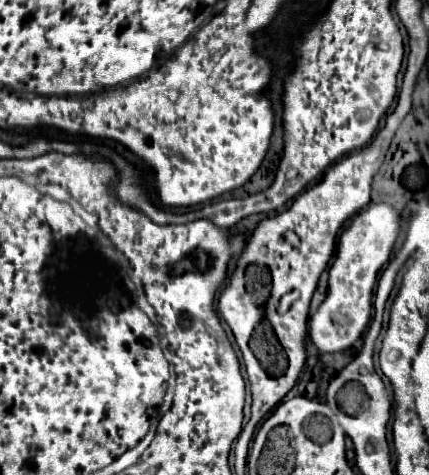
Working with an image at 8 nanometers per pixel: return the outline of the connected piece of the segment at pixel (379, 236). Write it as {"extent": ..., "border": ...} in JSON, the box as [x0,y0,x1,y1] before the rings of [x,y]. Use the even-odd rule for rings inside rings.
{"extent":[309,203,399,353],"border":[[[379,203],[361,211],[341,233],[335,261],[329,267],[327,297],[309,323],[309,339],[319,351],[333,353],[349,349],[369,327],[377,273],[389,261],[399,229],[399,215],[395,207],[389,203]]]}

